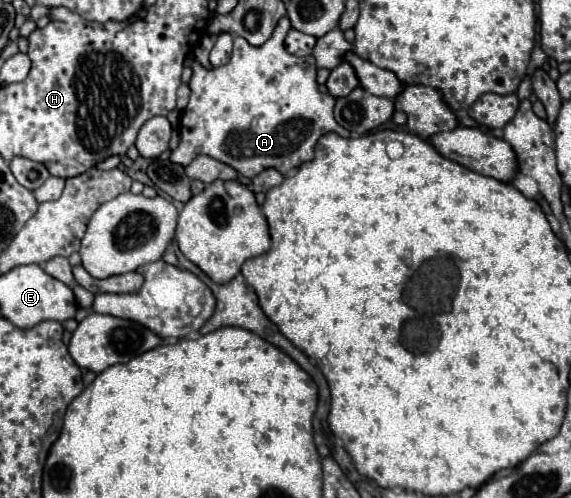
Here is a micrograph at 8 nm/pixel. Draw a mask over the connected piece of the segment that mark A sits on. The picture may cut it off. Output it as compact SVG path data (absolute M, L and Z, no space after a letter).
M283 17L271 39L259 47L251 47L247 39L237 37L235 49L227 65L207 69L199 61L191 65L193 77L189 81L191 99L185 111L181 113L179 133L181 141L179 147L171 153L171 161L187 167L197 155L209 155L221 163L231 165L245 177L255 177L267 167L275 167L279 173L287 175L289 171L297 169L299 165L313 159L315 143L325 133L337 133L341 137L349 137L349 131L343 129L335 117L333 117L333 105L335 99L329 93L321 93L315 81L315 59L313 55L307 57L295 57L285 51L283 41L287 31L291 29L291 23L287 17Z

